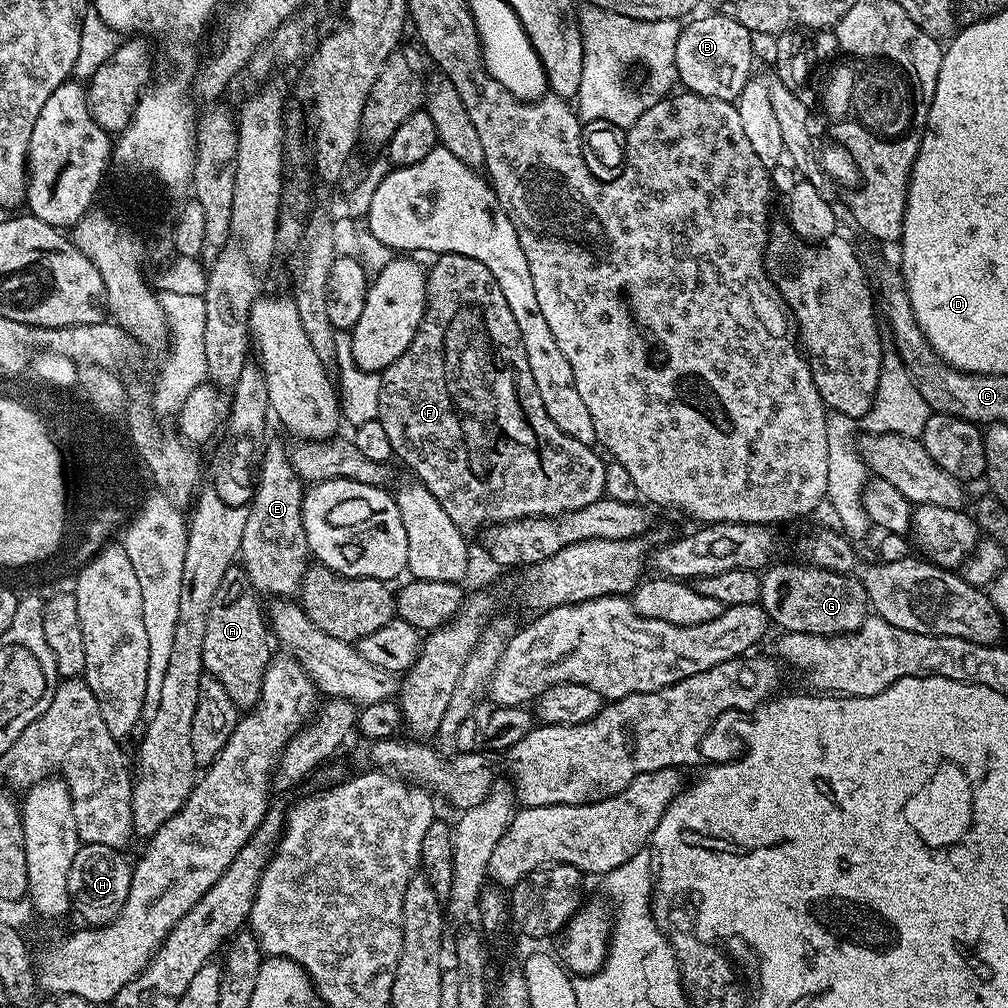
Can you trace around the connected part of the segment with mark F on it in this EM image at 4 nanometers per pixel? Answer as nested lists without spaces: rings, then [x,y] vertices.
[[[441,252],[433,260],[436,261],[433,262],[432,268],[430,264],[427,269],[428,285],[424,317],[414,334],[414,342],[410,342],[406,354],[402,354],[398,362],[394,362],[380,373],[376,419],[380,420],[386,429],[393,457],[397,461],[400,459],[416,475],[413,477],[434,494],[434,498],[441,503],[442,509],[446,510],[454,525],[465,534],[476,531],[479,533],[491,525],[505,524],[508,520],[521,520],[527,516],[561,516],[563,512],[582,510],[584,506],[590,506],[590,502],[605,499],[604,487],[608,469],[605,457],[592,444],[584,444],[578,438],[561,430],[554,422],[554,418],[546,414],[542,394],[538,394],[538,382],[534,382],[534,370],[530,370],[522,330],[518,330],[518,322],[514,318],[514,313],[510,311],[510,302],[506,302],[502,290],[498,290],[494,274],[490,274],[490,270],[486,270],[486,266],[478,262],[478,258],[470,258],[466,254]]]

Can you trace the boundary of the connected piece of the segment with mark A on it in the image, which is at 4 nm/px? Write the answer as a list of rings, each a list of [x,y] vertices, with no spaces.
[[[242,566],[226,570],[218,594],[214,594],[214,606],[210,606],[210,618],[206,618],[206,642],[202,645],[204,671],[218,678],[230,694],[237,709],[254,707],[262,694],[262,682],[274,649],[273,633],[269,621],[260,613],[256,587],[250,582],[248,571]]]

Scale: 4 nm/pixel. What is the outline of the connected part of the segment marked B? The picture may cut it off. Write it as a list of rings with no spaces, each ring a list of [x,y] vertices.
[[[725,14],[699,16],[689,19],[680,30],[676,47],[676,75],[679,83],[684,84],[687,91],[699,96],[736,102],[743,87],[754,76],[753,33],[748,32],[746,26],[742,26],[734,17]]]

